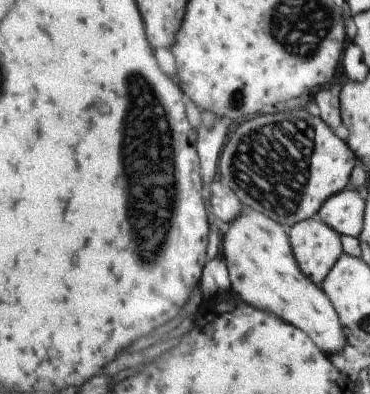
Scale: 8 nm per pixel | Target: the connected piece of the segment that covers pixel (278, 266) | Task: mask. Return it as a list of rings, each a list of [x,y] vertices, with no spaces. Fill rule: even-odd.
[[[250,211],[232,220],[223,240],[223,258],[227,263],[232,292],[250,305],[274,313],[280,319],[306,331],[323,351],[332,355],[347,343],[345,327],[329,295],[302,270],[292,249],[291,239],[281,223],[264,213]]]

